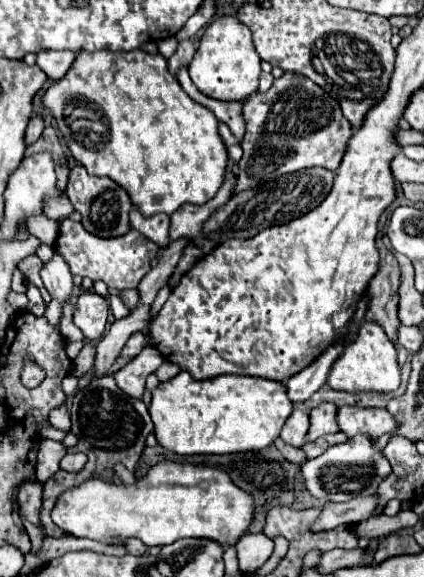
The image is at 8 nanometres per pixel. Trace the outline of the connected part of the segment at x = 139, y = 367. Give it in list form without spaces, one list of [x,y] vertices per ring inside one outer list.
[[[145,347],[133,361],[129,361],[123,369],[119,369],[113,377],[117,381],[117,385],[135,399],[141,399],[141,395],[145,393],[145,379],[157,371],[157,367],[163,363],[165,359],[161,357],[161,353],[157,353],[157,349],[153,347]]]

